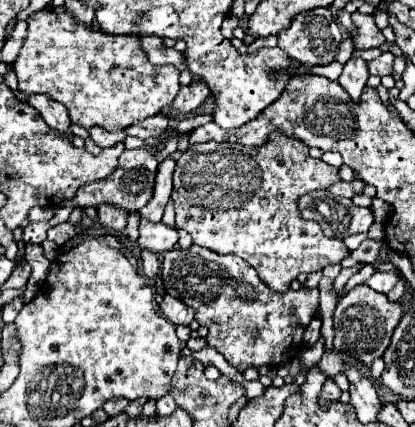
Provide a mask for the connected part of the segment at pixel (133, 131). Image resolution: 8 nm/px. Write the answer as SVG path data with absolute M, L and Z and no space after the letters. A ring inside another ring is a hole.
M155 115L151 119L145 119L143 123L135 123L133 127L127 127L125 133L139 137L139 139L149 139L149 137L159 137L169 129L169 119L163 115Z

